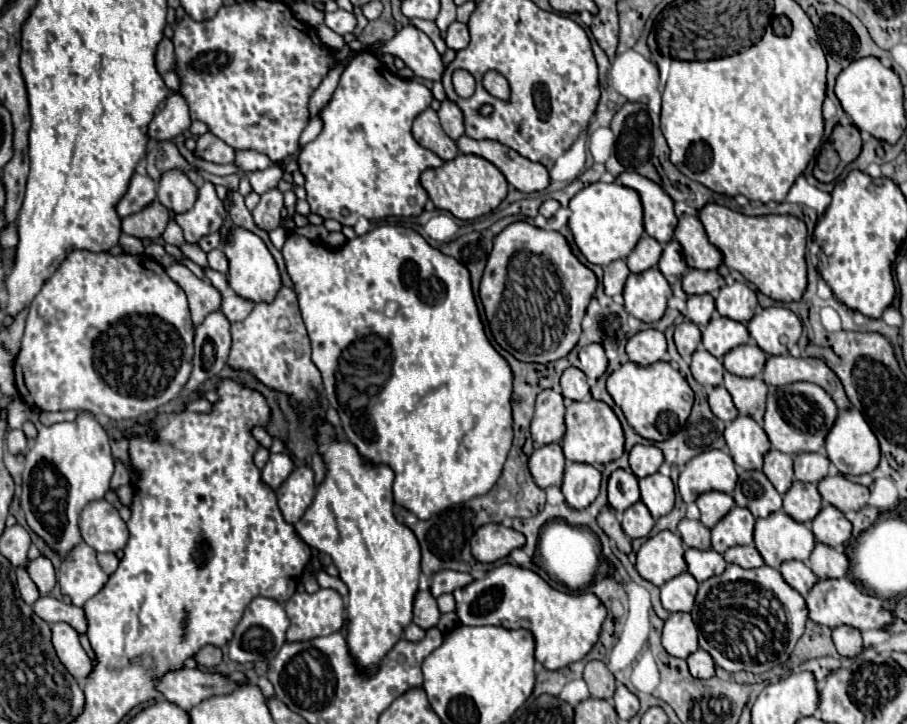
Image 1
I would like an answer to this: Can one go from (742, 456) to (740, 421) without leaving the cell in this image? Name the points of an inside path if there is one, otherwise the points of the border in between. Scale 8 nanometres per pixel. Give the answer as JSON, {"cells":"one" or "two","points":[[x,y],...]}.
{"cells":"one","points":[[738,438]]}

